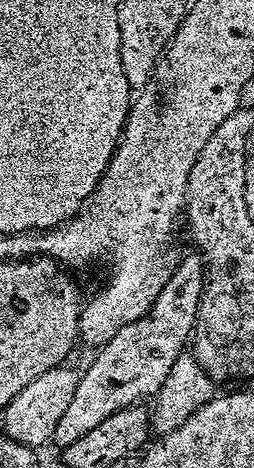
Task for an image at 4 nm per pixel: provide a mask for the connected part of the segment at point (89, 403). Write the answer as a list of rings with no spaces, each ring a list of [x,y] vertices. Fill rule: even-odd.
[[[184,256],[180,260],[167,284],[167,294],[156,299],[148,316],[123,325],[115,337],[94,354],[96,357],[91,370],[80,376],[77,395],[73,395],[69,411],[65,411],[65,415],[61,415],[61,423],[57,423],[53,438],[56,446],[62,447],[81,439],[81,435],[93,431],[97,423],[132,404],[138,398],[135,396],[139,388],[150,377],[155,383],[162,383],[169,375],[174,360],[184,348],[183,336],[197,325],[199,300],[205,288],[205,265],[198,256],[195,257]],[[175,293],[183,293],[183,301]]]

